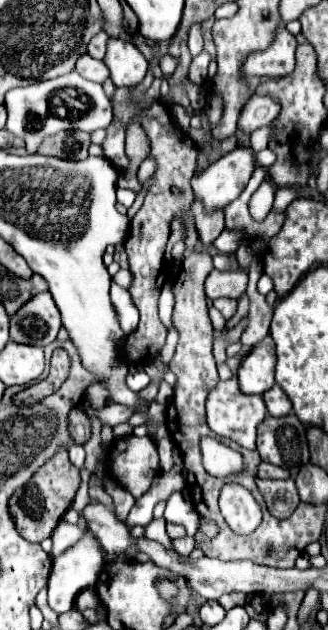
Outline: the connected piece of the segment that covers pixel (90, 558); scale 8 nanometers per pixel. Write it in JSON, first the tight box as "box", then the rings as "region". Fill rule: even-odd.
{"box":[47,524,105,614],"region":[[[83,524],[85,534],[83,538],[71,546],[71,550],[65,550],[63,554],[59,554],[59,558],[53,558],[53,568],[51,568],[51,576],[49,576],[49,596],[47,596],[47,604],[53,612],[63,614],[69,612],[75,606],[75,598],[83,588],[93,588],[95,582],[99,580],[99,574],[105,566],[103,560],[103,550],[99,546],[99,540],[95,538],[95,534],[91,534],[91,530],[87,530],[87,524]]]}

